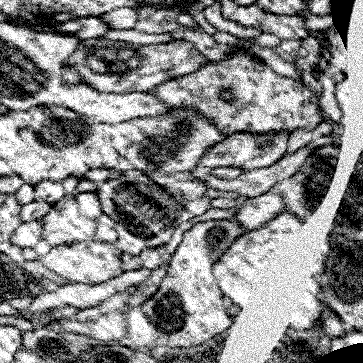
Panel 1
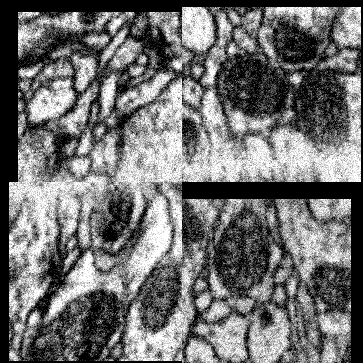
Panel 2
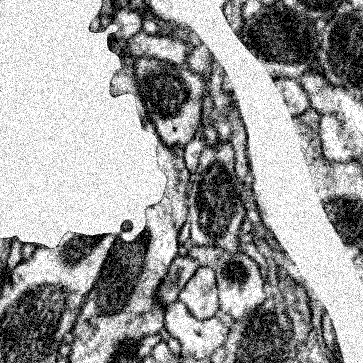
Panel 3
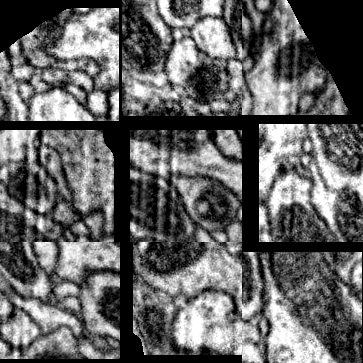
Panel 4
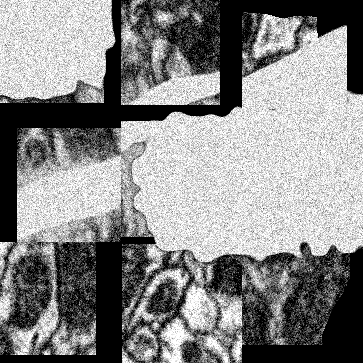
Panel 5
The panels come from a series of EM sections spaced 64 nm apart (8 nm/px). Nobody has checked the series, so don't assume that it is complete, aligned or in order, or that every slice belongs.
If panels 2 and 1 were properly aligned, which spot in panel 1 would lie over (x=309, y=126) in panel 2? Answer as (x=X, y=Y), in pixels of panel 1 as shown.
(x=335, y=262)

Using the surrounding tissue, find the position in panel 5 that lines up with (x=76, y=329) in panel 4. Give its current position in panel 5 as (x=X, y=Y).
(x=158, y=62)

